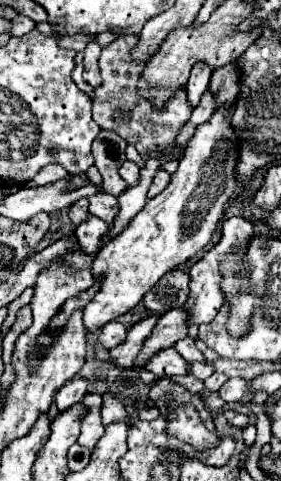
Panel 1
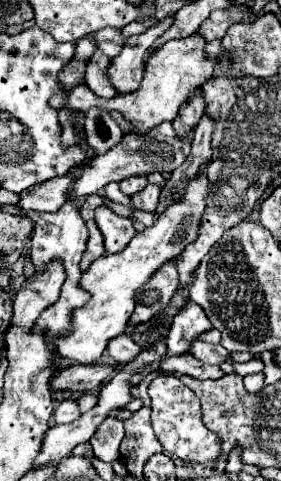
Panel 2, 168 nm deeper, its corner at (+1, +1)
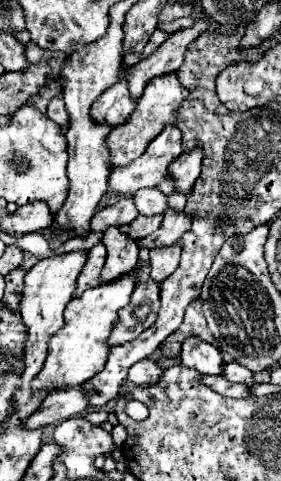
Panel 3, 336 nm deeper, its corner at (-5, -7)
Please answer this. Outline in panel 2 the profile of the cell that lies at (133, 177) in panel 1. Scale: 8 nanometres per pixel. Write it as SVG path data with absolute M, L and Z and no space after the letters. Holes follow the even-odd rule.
M133 176L133 178L125 178L125 180L121 180L121 190L125 192L125 194L135 194L135 192L141 192L143 188L147 186L147 178L143 176Z

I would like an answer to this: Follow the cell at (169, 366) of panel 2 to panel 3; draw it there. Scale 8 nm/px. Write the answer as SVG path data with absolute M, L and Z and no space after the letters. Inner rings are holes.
M203 376L203 384L207 384L213 392L227 396L227 398L249 396L249 388L245 384L233 384L225 376Z

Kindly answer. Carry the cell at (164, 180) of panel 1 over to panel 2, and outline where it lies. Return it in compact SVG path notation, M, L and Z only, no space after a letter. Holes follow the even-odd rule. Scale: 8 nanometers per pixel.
M147 184L141 194L133 194L131 196L131 202L133 202L133 208L139 208L139 210L147 210L147 212L155 212L157 208L157 200L159 200L159 192L161 192L161 186L157 184Z

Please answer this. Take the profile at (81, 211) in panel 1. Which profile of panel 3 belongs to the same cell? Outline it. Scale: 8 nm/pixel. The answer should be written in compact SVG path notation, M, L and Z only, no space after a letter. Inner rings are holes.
M119 198L115 204L101 208L95 212L91 218L91 228L93 230L107 230L109 226L123 226L131 224L139 216L135 204L131 198Z

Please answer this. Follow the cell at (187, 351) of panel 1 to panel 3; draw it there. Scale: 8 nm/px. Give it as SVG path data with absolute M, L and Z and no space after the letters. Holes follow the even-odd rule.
M229 362L225 368L227 368L227 370L225 370L227 380L231 380L231 382L243 382L243 384L249 386L249 388L257 384L257 382L253 380L253 372L251 372L251 370L245 370L239 362Z

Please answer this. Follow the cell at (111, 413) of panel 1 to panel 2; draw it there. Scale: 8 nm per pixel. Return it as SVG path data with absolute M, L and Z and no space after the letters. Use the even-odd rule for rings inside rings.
M109 416L93 434L93 438L89 440L93 446L95 456L99 456L103 462L113 462L119 458L119 444L125 436L125 422Z

